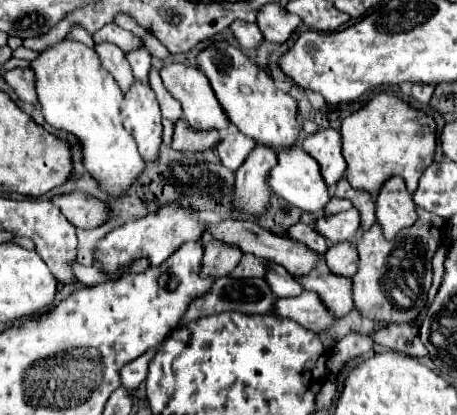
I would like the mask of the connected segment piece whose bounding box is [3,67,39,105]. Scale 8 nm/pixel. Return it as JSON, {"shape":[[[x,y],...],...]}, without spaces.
{"shape":[[[11,69],[7,71],[5,75],[5,81],[15,89],[17,97],[23,101],[23,103],[31,103],[31,105],[37,105],[37,93],[35,93],[35,73],[31,69]]]}

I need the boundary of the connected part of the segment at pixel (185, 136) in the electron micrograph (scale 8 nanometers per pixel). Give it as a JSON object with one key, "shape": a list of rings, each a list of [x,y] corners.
{"shape":[[[185,121],[175,123],[175,135],[173,135],[173,149],[183,153],[197,153],[213,149],[221,141],[219,131],[195,131],[185,125]]]}

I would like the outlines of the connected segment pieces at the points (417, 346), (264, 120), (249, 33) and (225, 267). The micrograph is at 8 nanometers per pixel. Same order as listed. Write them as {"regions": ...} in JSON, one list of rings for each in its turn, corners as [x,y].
{"regions":[[[[391,325],[387,329],[377,331],[373,337],[379,345],[385,345],[385,347],[399,351],[399,353],[405,353],[409,357],[419,359],[425,355],[425,347],[421,345],[419,331],[409,325]]],[[[215,43],[199,53],[199,67],[209,77],[211,87],[223,105],[229,121],[245,135],[263,145],[273,145],[275,149],[293,147],[299,141],[301,123],[297,119],[299,109],[291,95],[279,91],[273,79],[259,69],[239,47],[229,43]]],[[[233,21],[229,27],[237,43],[241,45],[243,51],[257,51],[263,43],[263,35],[257,23],[245,23],[245,21]]],[[[209,237],[205,241],[205,255],[203,255],[203,275],[223,277],[235,269],[241,259],[241,249],[229,249],[229,245],[221,245],[221,241],[213,241]]]]}

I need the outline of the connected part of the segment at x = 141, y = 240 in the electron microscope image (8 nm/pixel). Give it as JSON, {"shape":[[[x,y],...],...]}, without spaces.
{"shape":[[[169,201],[169,203],[159,205],[159,209],[153,213],[147,213],[145,217],[139,217],[135,221],[129,221],[121,227],[113,229],[105,239],[101,239],[97,243],[95,259],[103,263],[103,269],[109,275],[113,275],[117,271],[117,267],[133,261],[133,259],[139,259],[143,255],[149,255],[151,265],[161,265],[183,243],[187,243],[187,241],[203,243],[205,225],[207,225],[207,221],[199,215],[197,209],[193,209],[189,205],[181,205],[179,201]]]}

